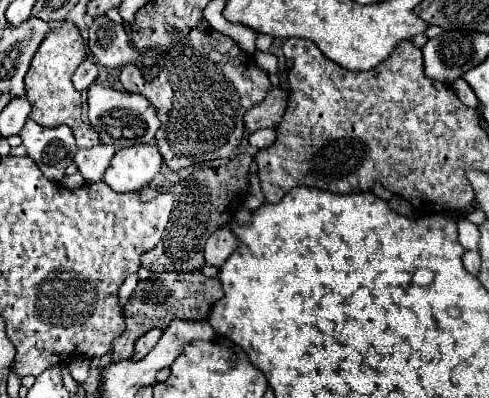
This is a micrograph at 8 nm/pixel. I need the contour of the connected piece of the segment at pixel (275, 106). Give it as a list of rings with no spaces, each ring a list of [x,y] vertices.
[[[271,88],[263,102],[249,108],[245,114],[247,132],[257,132],[261,128],[275,128],[287,108],[287,94],[279,88]]]

